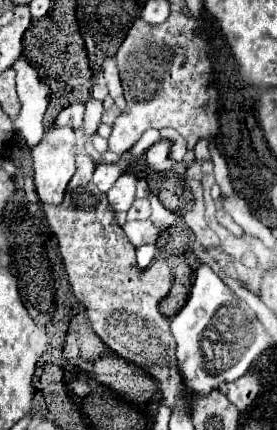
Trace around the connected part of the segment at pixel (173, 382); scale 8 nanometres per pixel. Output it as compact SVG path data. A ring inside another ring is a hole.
M78 154L76 166L78 166L78 170L68 184L64 202L60 206L48 206L48 204L44 206L46 220L58 238L58 246L60 246L60 254L62 254L62 260L66 266L68 282L74 290L74 296L86 306L91 327L102 338L102 342L106 346L110 346L116 354L126 358L128 362L134 362L140 368L144 368L158 382L162 398L172 408L174 394L178 394L178 384L182 384L182 382L178 380L178 374L174 368L174 338L170 336L170 328L168 328L170 320L158 312L160 300L168 296L170 286L172 286L170 268L164 260L154 260L154 264L146 270L138 268L134 246L128 242L124 230L118 226L114 212L108 206L106 194L102 194L92 182L92 172L94 172L96 164L92 162L90 156Z

